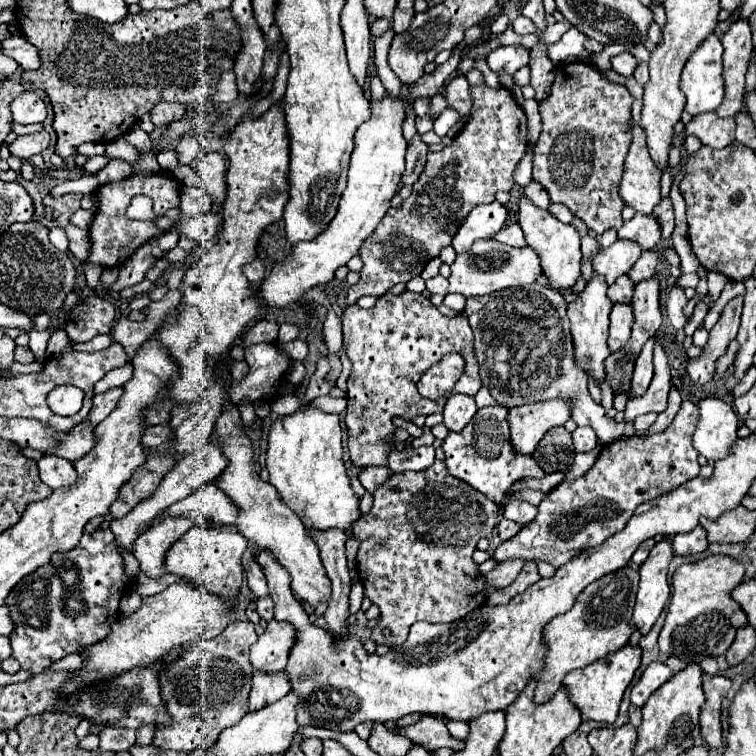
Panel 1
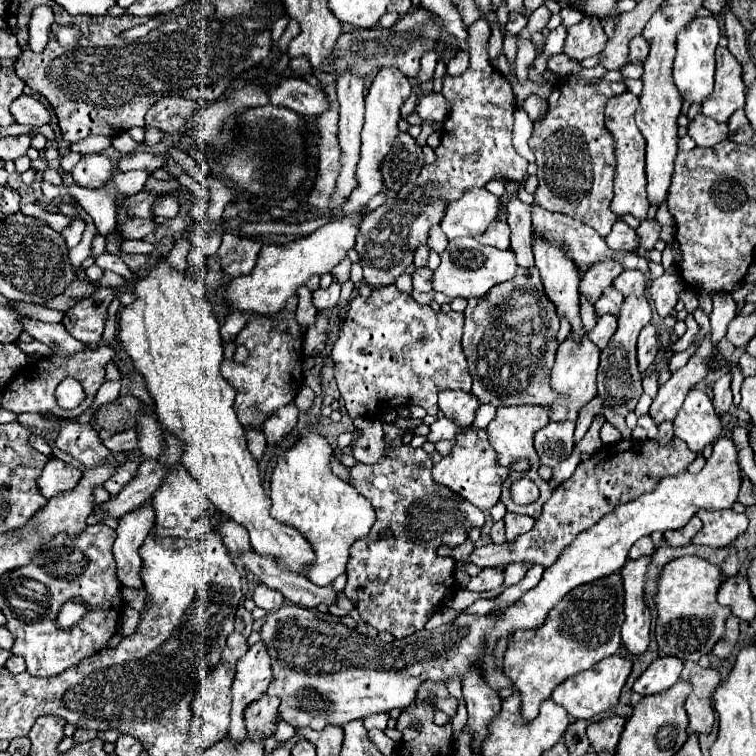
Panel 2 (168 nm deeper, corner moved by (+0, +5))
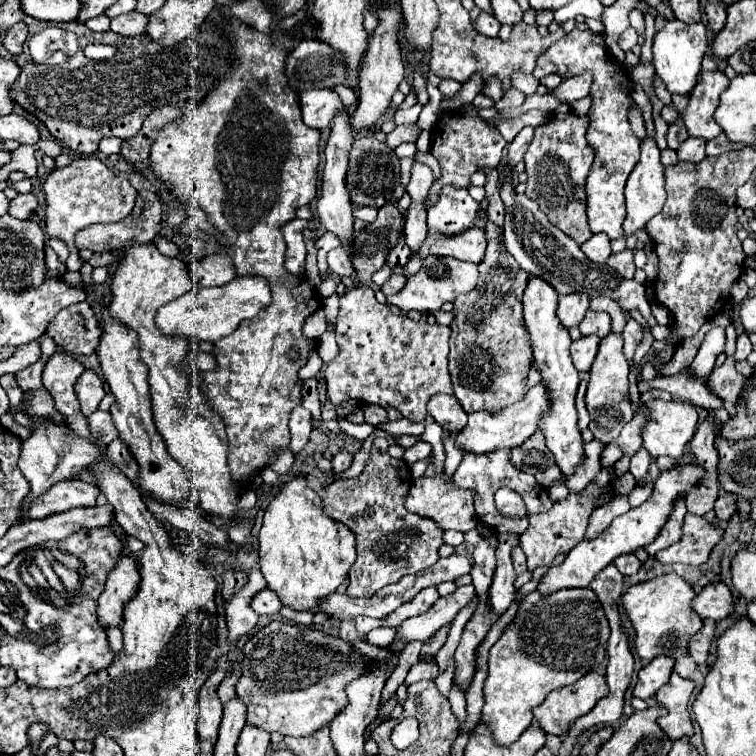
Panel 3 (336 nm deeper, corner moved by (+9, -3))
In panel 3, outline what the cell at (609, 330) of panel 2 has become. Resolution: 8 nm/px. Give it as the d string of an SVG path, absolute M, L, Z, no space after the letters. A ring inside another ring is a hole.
M580 337L570 345L572 361L578 371L590 371L592 361L598 353L598 343L600 343L600 337Z

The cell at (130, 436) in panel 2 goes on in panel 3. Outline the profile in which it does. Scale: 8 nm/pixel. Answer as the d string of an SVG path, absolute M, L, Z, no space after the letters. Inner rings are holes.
M34 417L34 427L36 427L34 433L26 441L22 441L22 455L18 461L18 467L24 473L24 477L30 481L30 489L32 489L30 495L24 499L24 515L22 515L24 521L32 499L36 499L56 481L68 479L72 473L80 471L84 465L90 465L96 457L102 455L98 445L94 445L92 441L86 441L84 437L76 437L76 433L72 433L72 429L68 429L66 425L56 425L50 419Z

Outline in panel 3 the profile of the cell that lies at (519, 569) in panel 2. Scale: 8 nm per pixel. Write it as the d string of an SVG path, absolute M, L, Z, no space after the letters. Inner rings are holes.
M516 547L516 549L512 551L512 561L514 561L514 571L516 571L516 575L528 571L528 567L526 567L526 557L524 557L524 553L522 553L520 547Z

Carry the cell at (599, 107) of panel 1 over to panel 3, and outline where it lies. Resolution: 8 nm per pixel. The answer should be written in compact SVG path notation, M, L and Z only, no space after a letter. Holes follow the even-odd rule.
M574 111L556 113L548 119L548 123L534 129L534 139L524 155L528 173L526 195L538 201L540 209L546 213L552 225L556 225L580 245L592 237L592 231L588 229L584 185L594 163L594 151L586 141L586 131L586 115L576 115Z

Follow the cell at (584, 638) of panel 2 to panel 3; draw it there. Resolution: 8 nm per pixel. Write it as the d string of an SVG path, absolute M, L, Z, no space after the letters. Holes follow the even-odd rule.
M560 589L520 615L494 643L488 659L482 721L492 729L496 743L512 745L530 727L532 709L548 693L596 669L606 655L608 637L608 619L592 589Z

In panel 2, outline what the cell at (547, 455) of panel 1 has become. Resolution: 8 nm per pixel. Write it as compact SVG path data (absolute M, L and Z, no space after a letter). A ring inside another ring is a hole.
M563 421L563 423L549 423L547 427L535 433L533 445L543 465L555 467L573 453L573 431L575 423Z

